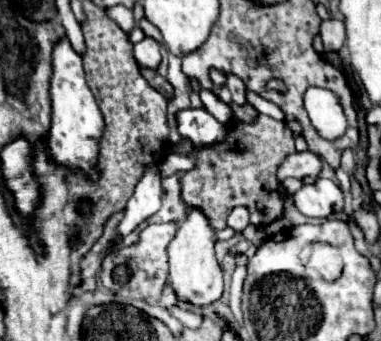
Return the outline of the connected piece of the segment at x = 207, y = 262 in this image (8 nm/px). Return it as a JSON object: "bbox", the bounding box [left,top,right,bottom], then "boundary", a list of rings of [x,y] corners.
{"bbox":[167,209,223,305],"boundary":[[[189,209],[187,219],[179,225],[177,235],[167,247],[169,255],[169,283],[175,291],[179,301],[185,301],[189,305],[211,305],[217,299],[221,299],[223,293],[223,273],[215,259],[215,233],[207,223],[207,217],[199,213],[199,209]]]}

